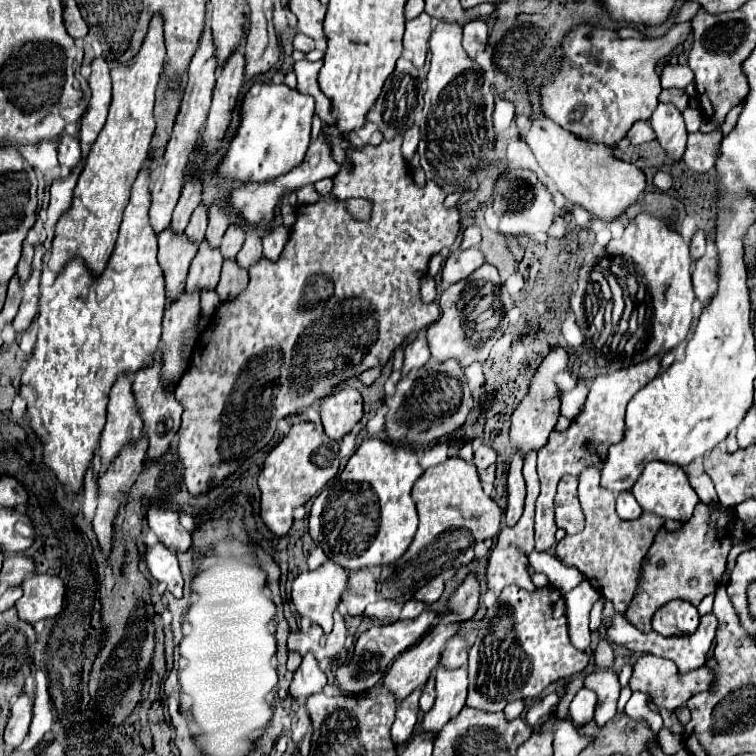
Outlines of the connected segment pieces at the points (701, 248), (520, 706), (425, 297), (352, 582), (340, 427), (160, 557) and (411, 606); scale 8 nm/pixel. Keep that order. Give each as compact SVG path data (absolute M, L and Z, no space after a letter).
M699 229L693 237L691 237L691 257L699 259L705 255L705 233Z
M513 701L513 703L509 703L509 705L503 709L505 719L507 719L507 721L517 719L517 717L523 713L523 709L525 709L525 703L523 703L523 701Z
M425 275L425 277L421 279L421 289L419 289L419 293L421 293L421 301L423 301L423 303L431 303L431 301L435 299L435 279L433 279L431 275Z
M361 569L349 575L349 587L343 593L343 603L349 615L363 615L369 603L377 601L377 583L369 569Z
M335 389L331 397L327 397L321 403L321 421L325 427L325 433L333 441L341 441L355 423L363 417L363 399L361 395L351 389Z
M157 543L147 549L147 567L149 573L167 585L167 591L171 591L175 597L183 597L183 577L177 563L175 551L167 549L165 545Z
M407 601L401 609L401 617L399 619L415 619L417 615L421 615L425 611L425 605L419 601Z

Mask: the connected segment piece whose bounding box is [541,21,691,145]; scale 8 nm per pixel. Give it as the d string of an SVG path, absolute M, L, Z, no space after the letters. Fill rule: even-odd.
M691 21L677 23L673 29L659 37L659 39L619 39L615 31L607 29L593 29L587 25L577 25L567 37L563 39L563 61L561 69L553 77L553 81L543 87L541 103L543 111L549 119L553 119L557 125L567 129L569 133L591 141L591 143L607 143L615 145L621 141L631 129L635 121L647 121L657 107L657 97L661 93L659 79L653 79L653 67L659 59L673 53L675 47L679 47L691 33Z

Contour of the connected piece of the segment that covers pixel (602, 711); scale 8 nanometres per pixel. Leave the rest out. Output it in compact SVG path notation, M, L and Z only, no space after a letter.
M597 669L589 675L585 675L583 687L597 693L599 701L595 707L595 723L605 725L617 711L617 699L619 699L619 681L617 673L613 669Z

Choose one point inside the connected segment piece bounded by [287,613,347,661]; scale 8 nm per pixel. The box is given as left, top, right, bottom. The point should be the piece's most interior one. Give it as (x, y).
(322, 645)

